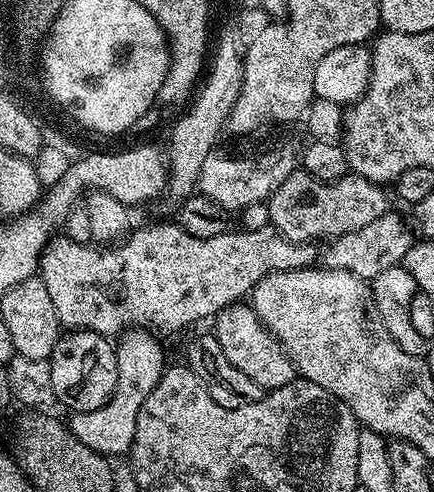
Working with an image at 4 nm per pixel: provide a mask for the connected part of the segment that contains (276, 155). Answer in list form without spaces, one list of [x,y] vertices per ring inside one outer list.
[[[275,148],[256,160],[234,160],[231,156],[222,156],[222,151],[216,150],[205,158],[201,165],[201,174],[197,185],[198,195],[217,202],[227,209],[228,213],[235,213],[237,208],[248,209],[250,206],[259,206],[266,201],[267,197],[275,192],[289,174],[296,171],[297,152],[291,148]]]

